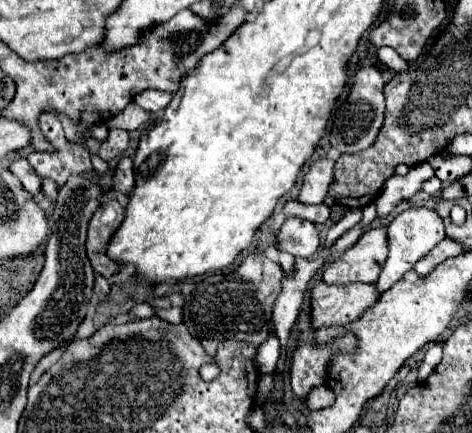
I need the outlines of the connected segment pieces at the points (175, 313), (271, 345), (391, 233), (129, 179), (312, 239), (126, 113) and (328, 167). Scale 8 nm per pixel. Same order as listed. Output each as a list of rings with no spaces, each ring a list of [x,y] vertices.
[[[155,308],[155,316],[169,322],[169,324],[179,324],[181,322],[181,308]]]
[[[271,334],[257,350],[255,362],[261,374],[273,374],[275,372],[275,364],[279,360],[279,340]]]
[[[409,208],[401,212],[387,228],[387,242],[389,242],[389,256],[383,264],[383,270],[379,274],[379,280],[375,282],[375,288],[379,294],[383,294],[389,286],[393,286],[407,270],[413,270],[415,262],[421,260],[429,250],[433,250],[441,240],[445,238],[443,220],[437,212],[427,208]]]
[[[127,156],[121,158],[121,162],[117,164],[113,182],[115,182],[115,190],[119,190],[123,194],[129,194],[133,190],[135,178],[133,178],[133,162],[131,162],[131,158],[127,158]]]
[[[287,218],[281,230],[277,232],[283,252],[293,256],[315,256],[319,248],[319,232],[311,222]]]
[[[131,102],[121,114],[115,115],[107,120],[106,125],[109,129],[121,128],[127,132],[137,130],[141,124],[145,124],[149,120],[149,114],[145,110],[141,110],[135,102]]]
[[[321,158],[311,164],[297,198],[301,204],[321,204],[325,200],[333,182],[333,164],[331,158]]]

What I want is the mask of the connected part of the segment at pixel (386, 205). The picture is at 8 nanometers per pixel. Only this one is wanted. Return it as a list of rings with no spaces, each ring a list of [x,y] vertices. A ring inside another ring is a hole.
[[[425,162],[425,164],[413,166],[409,170],[409,174],[405,174],[405,176],[397,176],[397,174],[391,176],[375,200],[377,218],[389,216],[397,204],[401,204],[403,200],[409,200],[413,194],[417,194],[421,190],[423,182],[429,180],[433,174],[435,174],[433,168]]]

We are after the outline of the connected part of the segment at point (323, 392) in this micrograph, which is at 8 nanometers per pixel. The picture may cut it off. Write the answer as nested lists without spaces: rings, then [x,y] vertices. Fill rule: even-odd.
[[[317,386],[305,396],[305,406],[309,410],[321,410],[321,408],[333,404],[333,400],[335,400],[333,390],[329,390],[327,386]]]

